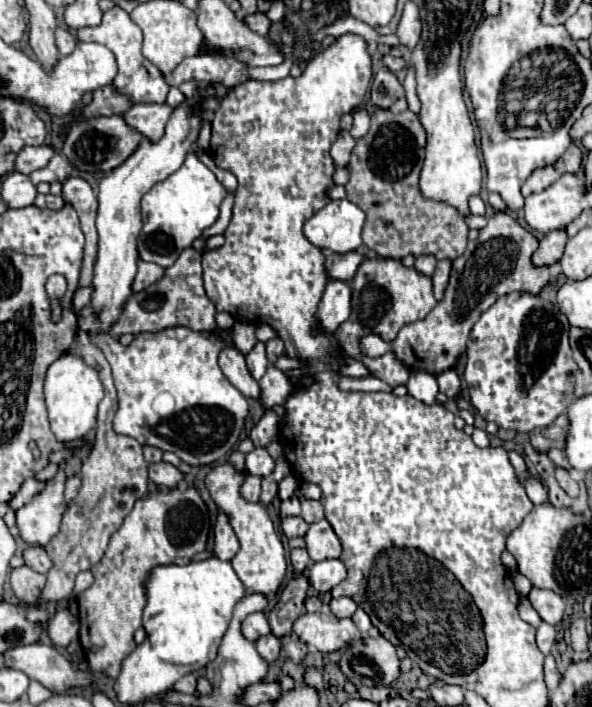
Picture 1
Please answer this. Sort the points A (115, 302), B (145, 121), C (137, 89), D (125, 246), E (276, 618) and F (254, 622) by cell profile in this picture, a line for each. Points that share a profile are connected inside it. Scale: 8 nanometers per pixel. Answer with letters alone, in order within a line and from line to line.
A D
B
C
E
F

